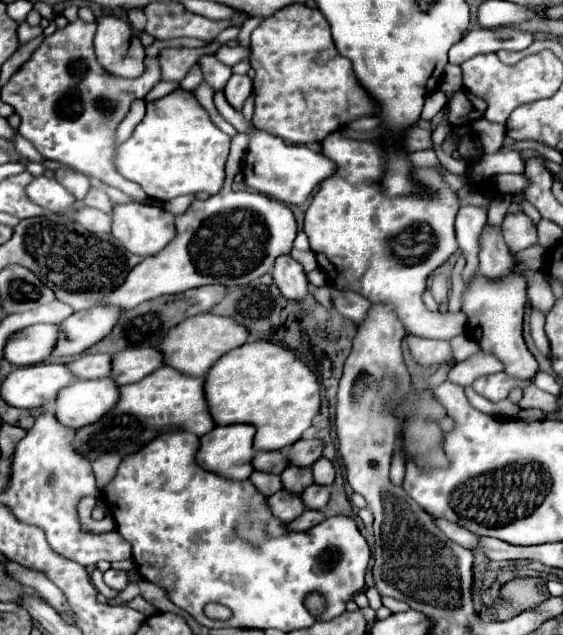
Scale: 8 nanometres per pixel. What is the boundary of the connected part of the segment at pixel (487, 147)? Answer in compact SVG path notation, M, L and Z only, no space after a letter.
M484 117L471 122L472 130L478 134L484 153L496 153L504 144L506 128L502 125L491 123Z

